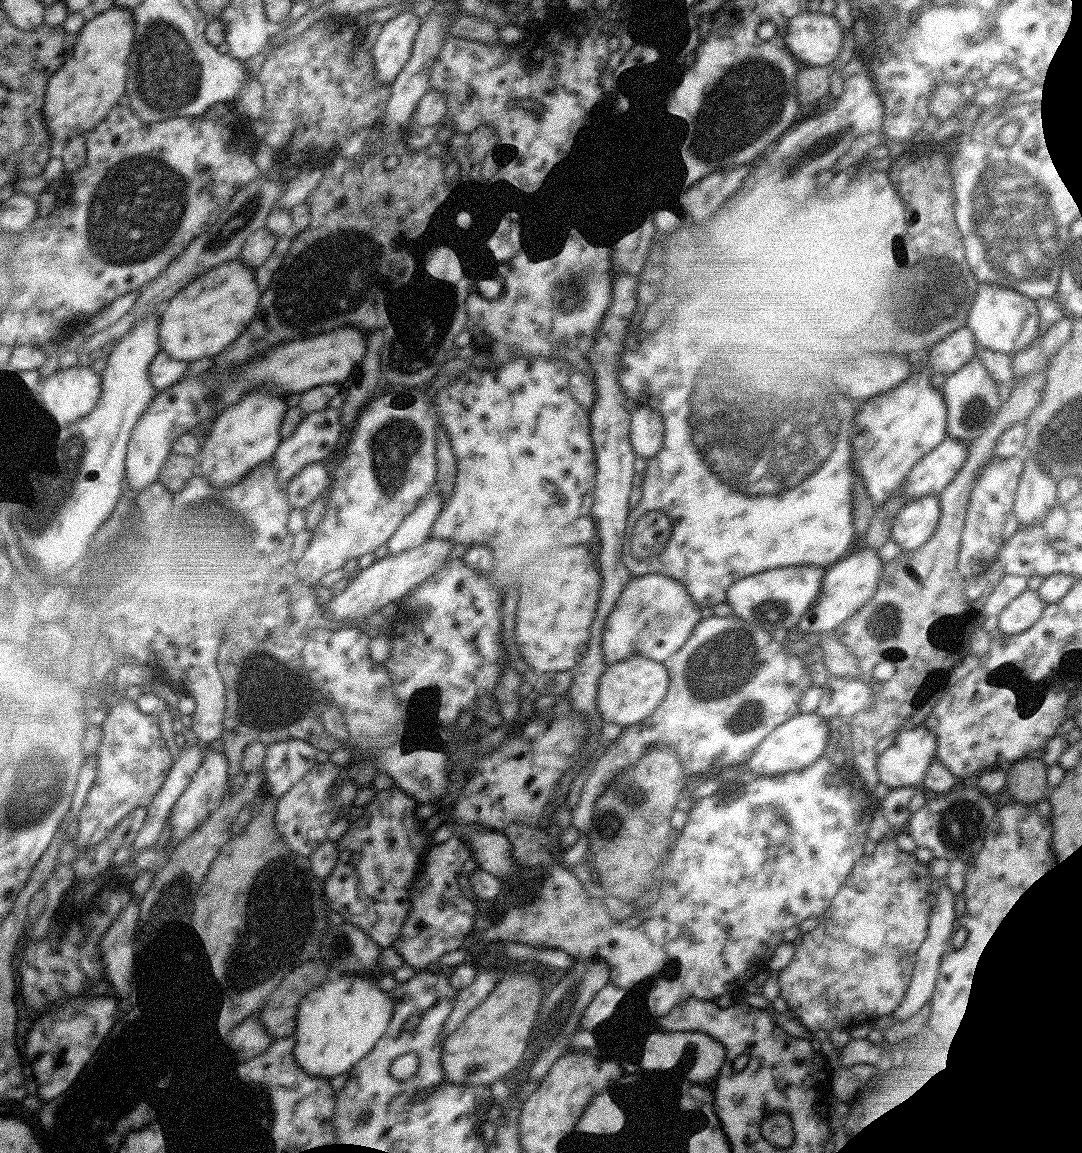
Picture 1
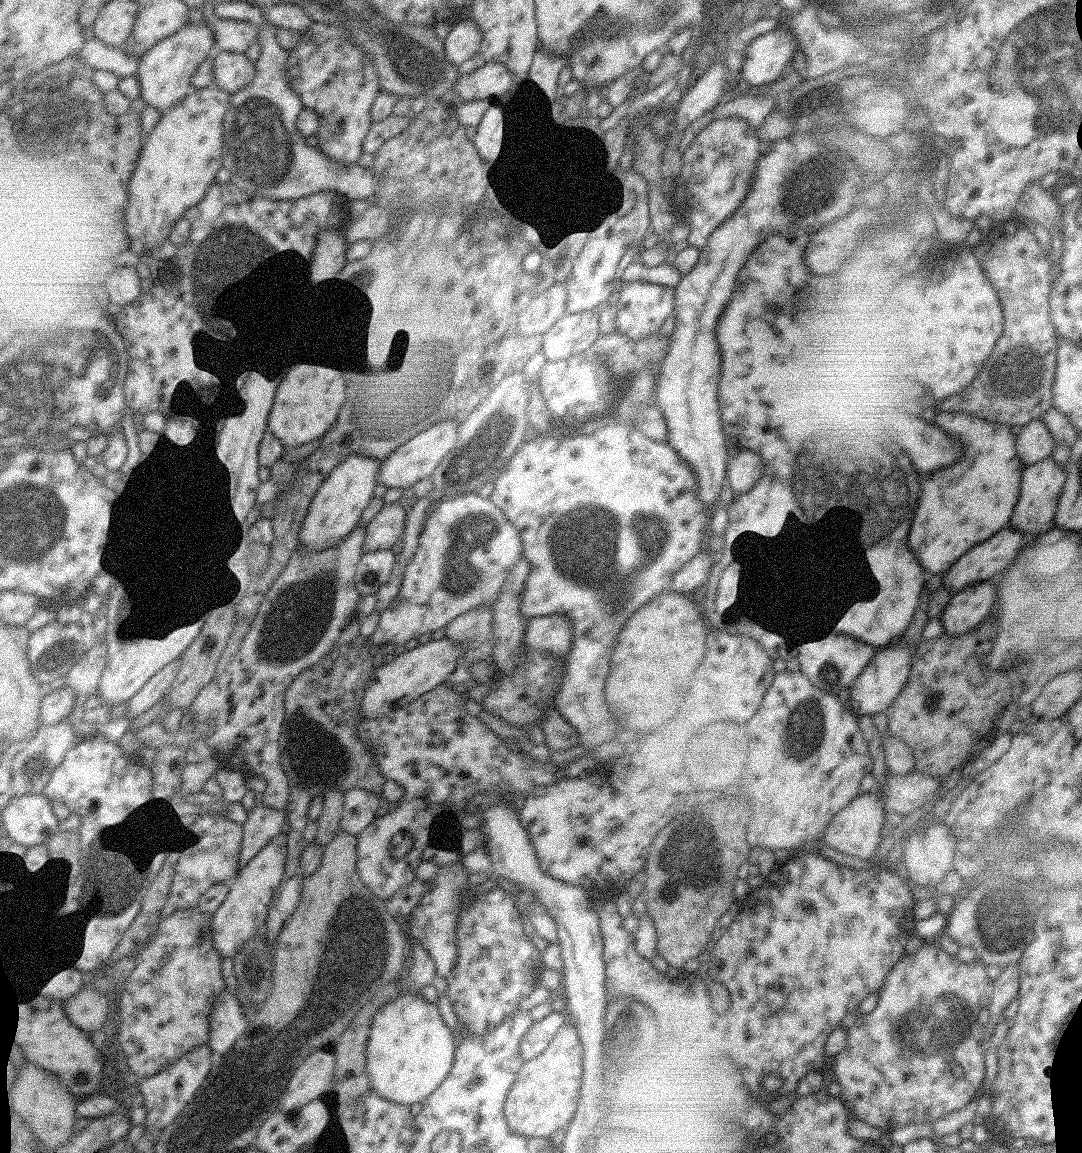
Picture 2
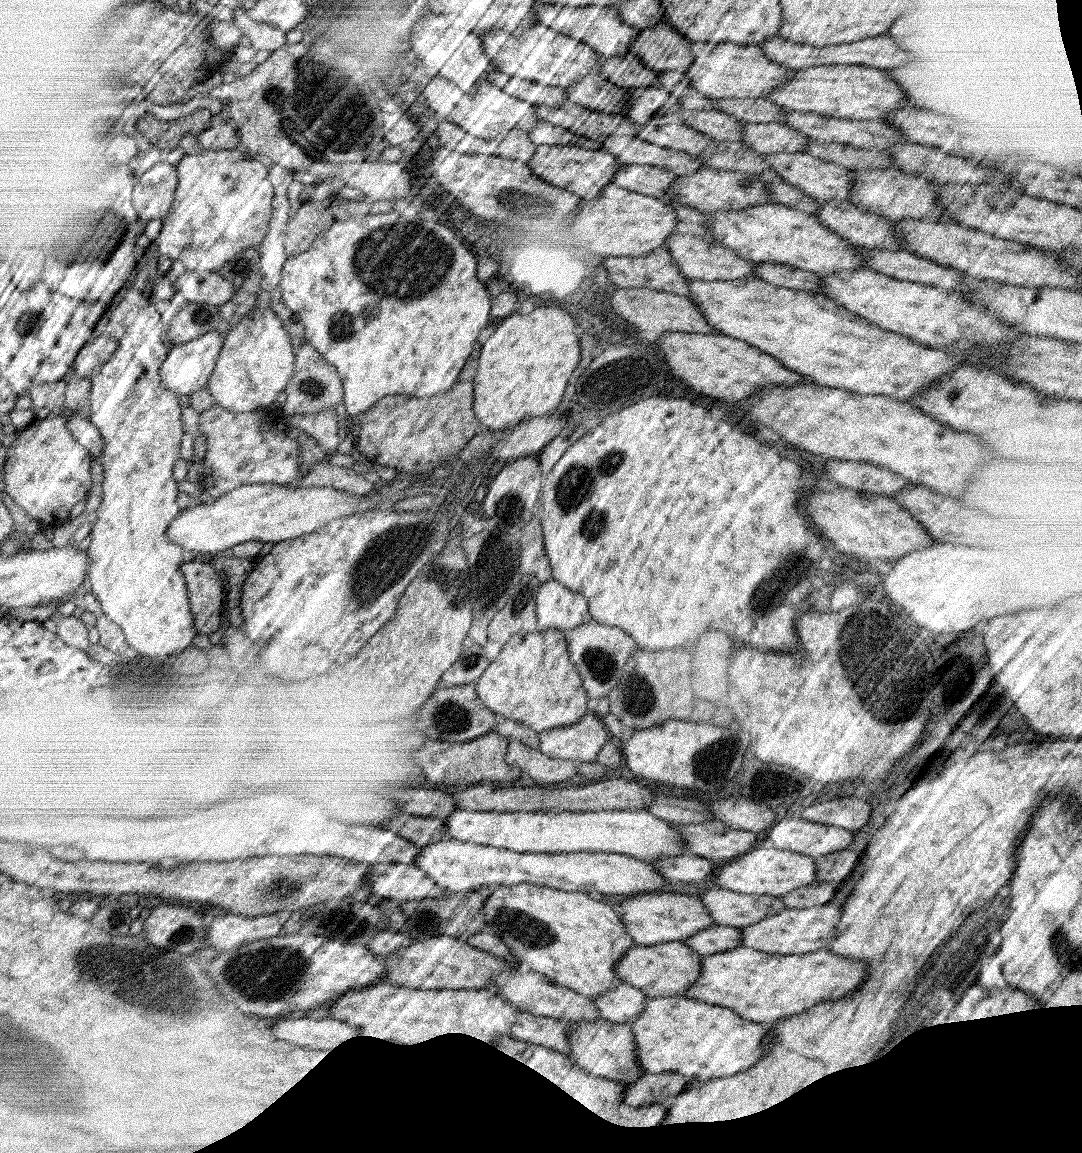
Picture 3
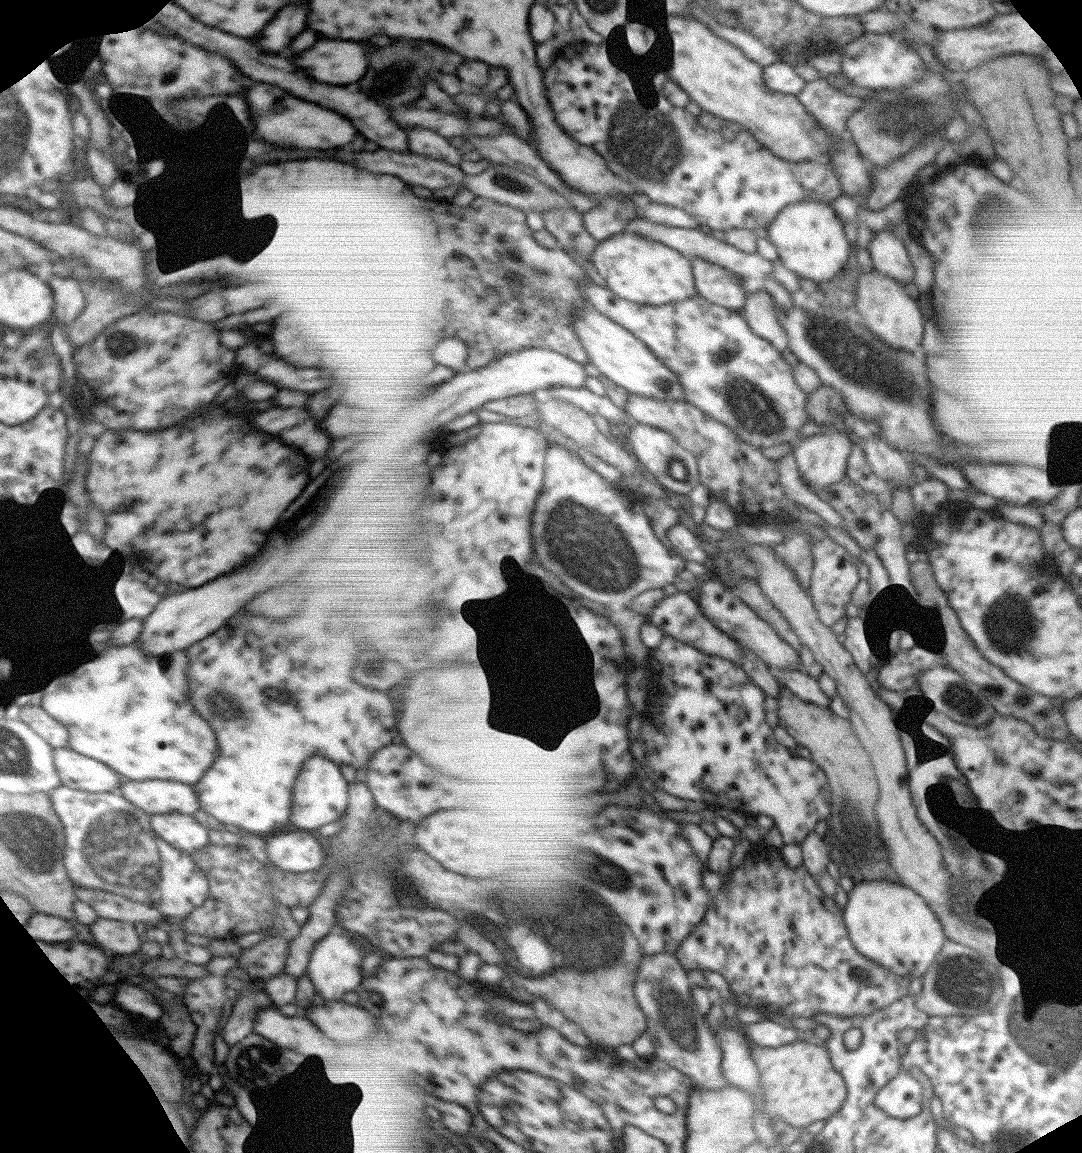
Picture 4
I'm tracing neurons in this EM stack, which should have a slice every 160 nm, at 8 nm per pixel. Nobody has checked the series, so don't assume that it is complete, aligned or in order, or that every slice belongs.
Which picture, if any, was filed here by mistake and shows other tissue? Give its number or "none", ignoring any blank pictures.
3

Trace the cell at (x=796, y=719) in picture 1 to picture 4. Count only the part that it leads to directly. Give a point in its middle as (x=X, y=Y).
(x=335, y=970)

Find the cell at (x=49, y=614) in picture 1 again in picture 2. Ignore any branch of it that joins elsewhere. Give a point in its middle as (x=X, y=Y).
(x=156, y=687)

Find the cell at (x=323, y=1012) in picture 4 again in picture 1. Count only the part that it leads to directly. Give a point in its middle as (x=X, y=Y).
(x=903, y=764)

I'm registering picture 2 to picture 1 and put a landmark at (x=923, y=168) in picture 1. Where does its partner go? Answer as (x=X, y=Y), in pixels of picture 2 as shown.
(x=1010, y=244)

